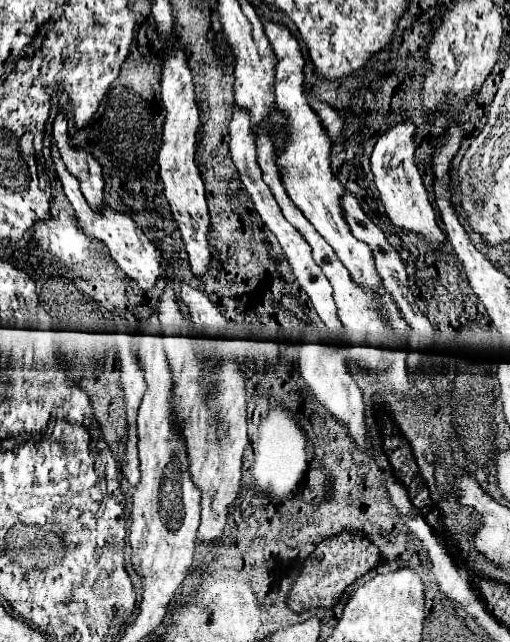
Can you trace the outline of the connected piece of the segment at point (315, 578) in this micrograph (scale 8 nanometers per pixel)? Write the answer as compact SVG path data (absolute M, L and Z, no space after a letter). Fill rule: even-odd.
M339 534L333 538L327 538L321 542L315 552L305 560L301 576L293 582L289 594L287 594L287 606L295 614L311 610L311 608L333 608L343 592L363 574L367 574L371 568L375 568L379 562L379 550L373 546L367 538L361 534Z

